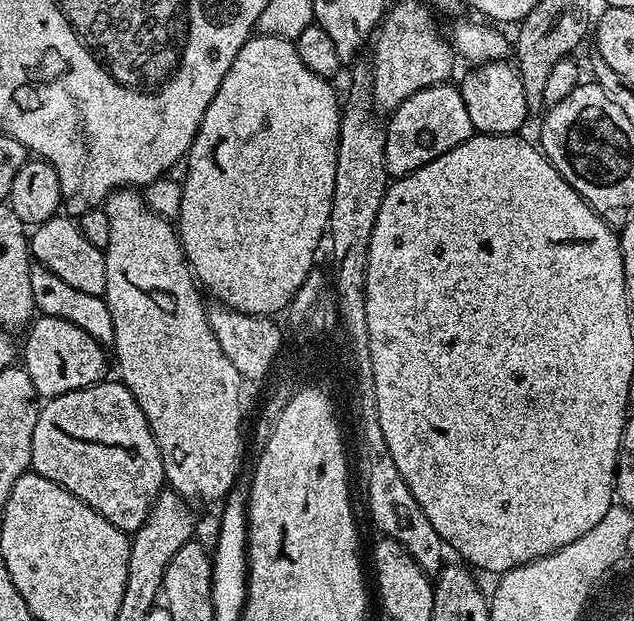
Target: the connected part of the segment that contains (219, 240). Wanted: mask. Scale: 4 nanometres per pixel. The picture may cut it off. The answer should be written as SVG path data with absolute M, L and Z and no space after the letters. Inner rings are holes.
M261 33L251 34L249 41L240 49L240 53L236 53L236 61L232 61L232 65L228 69L228 73L224 77L224 81L220 81L220 89L216 89L216 97L212 97L212 105L208 105L208 109L204 109L204 117L200 121L200 129L196 133L196 137L190 146L190 154L184 160L184 168L186 167L186 179L181 180L182 200L180 201L180 213L176 220L176 230L179 239L182 241L182 251L186 255L186 261L190 264L195 280L207 292L208 290L214 294L213 298L217 302L230 307L233 311L239 311L245 315L260 315L263 317L277 316L277 311L285 312L289 308L290 302L294 294L300 289L300 285L308 277L310 271L315 270L314 254L318 251L318 242L323 242L324 236L327 234L330 225L330 210L332 209L332 197L334 196L334 186L336 185L336 157L338 156L338 130L342 124L342 116L340 114L340 99L338 103L338 95L334 92L335 84L331 80L320 77L316 73L312 73L312 69L308 69L308 65L304 65L304 61L300 61L300 53L296 46L295 40L285 39L279 35L264 35Z

